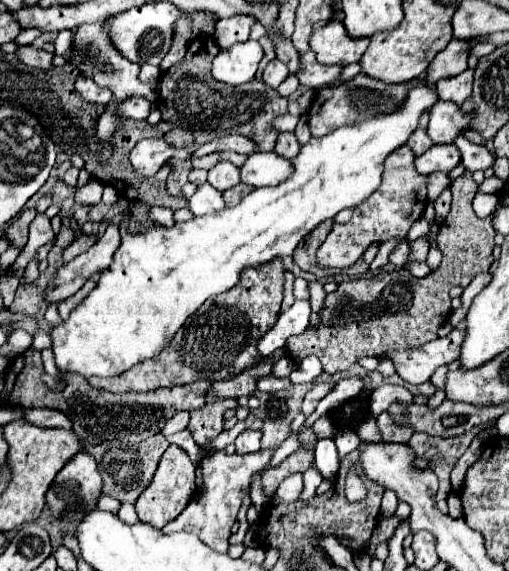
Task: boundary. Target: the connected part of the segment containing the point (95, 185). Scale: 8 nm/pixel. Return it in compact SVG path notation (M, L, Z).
M90 180L84 186L77 188L74 201L83 206L97 205L101 201L104 184L98 180Z

